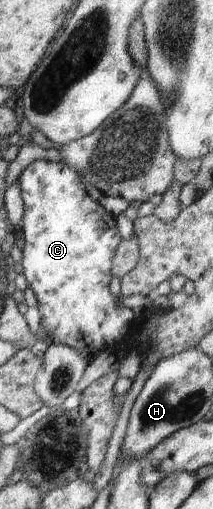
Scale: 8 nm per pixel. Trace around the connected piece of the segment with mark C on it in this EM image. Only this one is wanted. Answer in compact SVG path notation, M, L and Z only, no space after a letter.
M41 156L31 158L27 165L22 166L16 180L24 203L21 226L24 236L22 277L25 285L32 288L37 300L36 307L41 314L38 337L47 336L52 344L71 346L91 364L96 354L107 352L126 339L130 332L129 324L137 319L132 309L120 306L120 300L112 298L108 290L113 258L122 238L116 227L115 216L88 195L80 175L64 161L50 161Z

